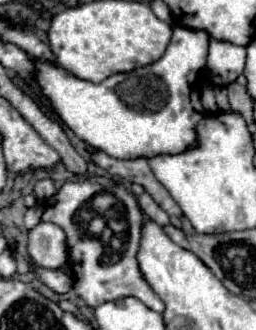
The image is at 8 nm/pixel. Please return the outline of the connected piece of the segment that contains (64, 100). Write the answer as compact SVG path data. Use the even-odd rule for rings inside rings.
M177 26L163 58L129 74L113 74L101 84L73 76L71 72L35 64L35 80L51 100L61 120L89 146L113 158L151 158L157 154L177 154L195 142L195 124L205 110L199 100L199 74L205 68L209 34Z

